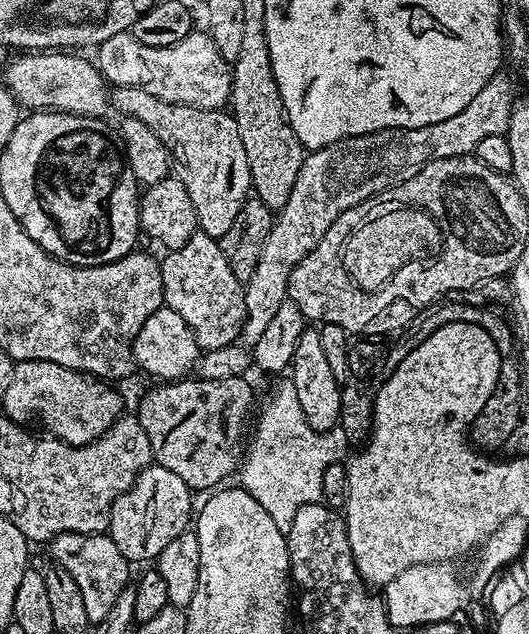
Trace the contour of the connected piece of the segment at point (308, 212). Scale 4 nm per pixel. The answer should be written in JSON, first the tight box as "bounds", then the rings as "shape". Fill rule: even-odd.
{"bounds":[240,75,513,347],"shape":[[[497,75],[458,111],[458,115],[442,119],[442,123],[413,129],[383,129],[311,150],[305,156],[302,171],[298,171],[298,179],[294,179],[294,191],[290,191],[286,207],[275,214],[272,230],[258,257],[258,267],[254,267],[254,275],[250,275],[244,285],[246,315],[244,326],[240,328],[243,344],[251,347],[258,343],[270,318],[288,300],[288,284],[294,267],[318,247],[322,235],[330,231],[338,215],[390,187],[401,185],[406,179],[414,179],[414,175],[434,159],[467,157],[475,154],[482,139],[507,134],[513,104],[511,83],[504,75]]]}

